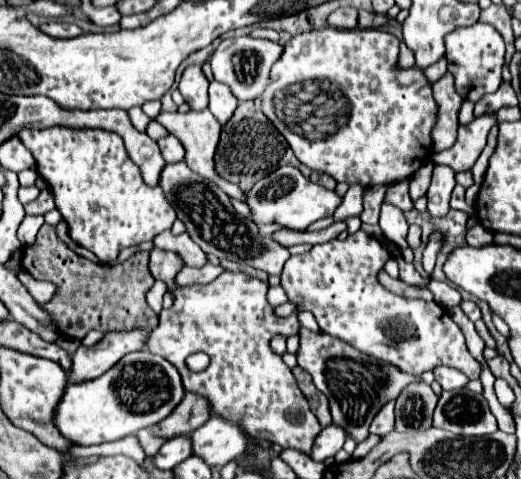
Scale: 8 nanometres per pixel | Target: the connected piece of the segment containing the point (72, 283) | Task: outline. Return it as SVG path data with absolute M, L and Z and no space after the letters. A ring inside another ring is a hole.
M43 224L35 244L23 248L21 266L35 278L57 284L59 292L45 304L45 310L53 310L53 314L57 314L57 328L65 338L83 340L91 330L123 332L143 328L151 332L159 324L159 316L145 300L155 282L149 272L149 252L137 252L125 262L115 262L111 268L103 268L77 256L57 238L51 224Z

